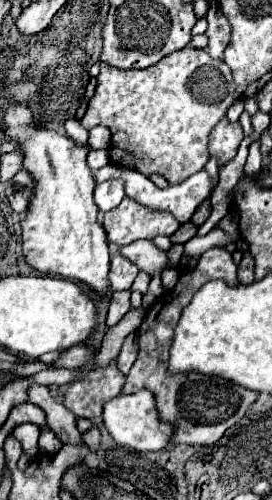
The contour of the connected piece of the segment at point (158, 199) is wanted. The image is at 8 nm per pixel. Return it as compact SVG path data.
M106 164L104 168L100 168L96 172L96 182L104 182L110 178L122 178L124 186L126 186L126 196L130 196L132 200L138 200L138 204L150 208L150 210L168 210L176 220L180 220L180 224L188 222L192 218L192 214L196 212L196 208L206 202L214 190L214 180L210 178L210 174L206 170L200 170L196 174L192 174L190 178L186 178L184 182L176 184L176 186L168 186L168 188L158 188L154 186L154 182L150 182L144 174L136 172L136 170L128 170L122 166L114 166L114 164Z

